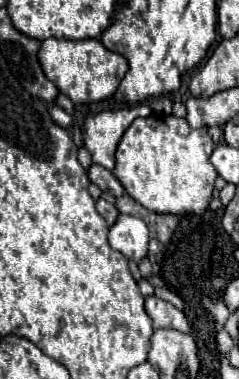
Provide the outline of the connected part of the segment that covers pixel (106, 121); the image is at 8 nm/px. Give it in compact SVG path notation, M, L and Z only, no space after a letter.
M140 103L132 107L100 111L88 117L84 127L84 147L90 151L92 161L112 171L116 161L110 159L114 159L114 151L120 143L120 137L136 117L148 117L148 115L152 115L150 103Z

